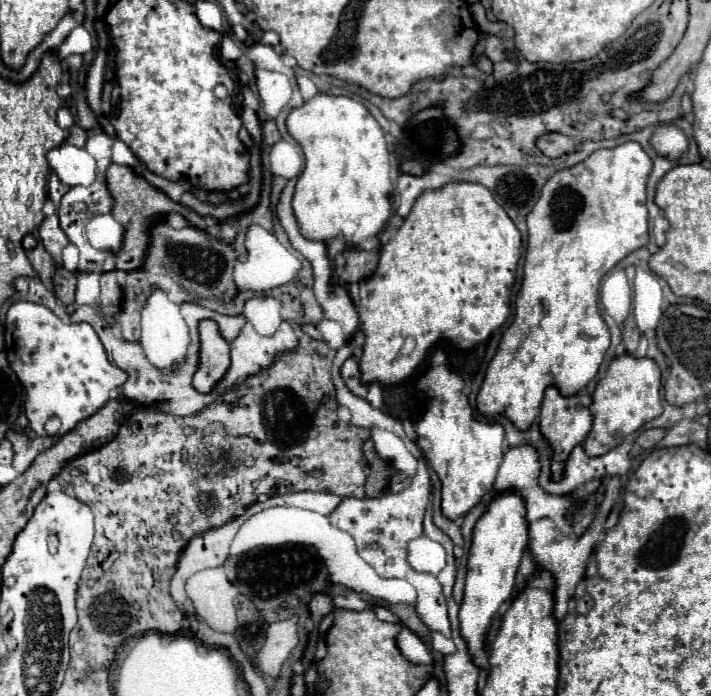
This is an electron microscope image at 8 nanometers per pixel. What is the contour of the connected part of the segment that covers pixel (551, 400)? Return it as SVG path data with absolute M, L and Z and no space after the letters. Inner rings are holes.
M549 385L547 391L545 391L545 399L543 399L541 413L539 413L539 425L541 425L541 433L549 439L549 443L553 445L553 451L555 451L553 465L551 465L555 481L561 477L563 461L567 459L567 455L571 453L571 449L575 445L579 445L579 443L583 443L583 439L591 431L593 415L589 411L589 407L591 407L591 395L587 395L587 393L585 395L577 393L577 395L571 395L571 397L563 397L559 393L559 389L553 387L553 385Z

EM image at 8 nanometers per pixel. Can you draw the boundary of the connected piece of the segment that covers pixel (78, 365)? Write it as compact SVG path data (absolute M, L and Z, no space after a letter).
M15 301L9 307L7 321L5 321L5 353L7 353L9 365L15 371L19 383L27 391L25 415L29 419L31 429L39 437L45 435L43 425L51 415L57 415L61 419L59 435L69 433L71 429L77 427L77 423L95 415L107 403L109 391L115 387L121 387L127 379L125 371L121 371L119 367L115 367L107 361L105 349L89 323L63 323L49 307L39 305L39 303Z

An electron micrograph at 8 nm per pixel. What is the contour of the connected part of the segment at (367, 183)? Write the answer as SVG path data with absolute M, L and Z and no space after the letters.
M317 93L313 99L305 101L301 107L291 109L287 117L289 135L301 145L305 153L305 171L297 179L293 211L301 233L307 239L329 241L343 233L349 245L359 245L363 239L375 237L391 217L391 163L385 143L385 133L369 109L351 97L335 97L327 93Z

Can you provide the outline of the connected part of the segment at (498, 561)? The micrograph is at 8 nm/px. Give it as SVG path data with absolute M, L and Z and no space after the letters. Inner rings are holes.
M495 495L487 505L485 513L479 517L473 529L473 545L467 561L467 583L465 597L459 609L461 635L465 637L473 661L487 669L487 649L485 635L491 623L491 617L497 613L499 605L507 601L515 587L515 573L521 561L521 555L527 547L527 519L523 519L523 497L521 495Z

